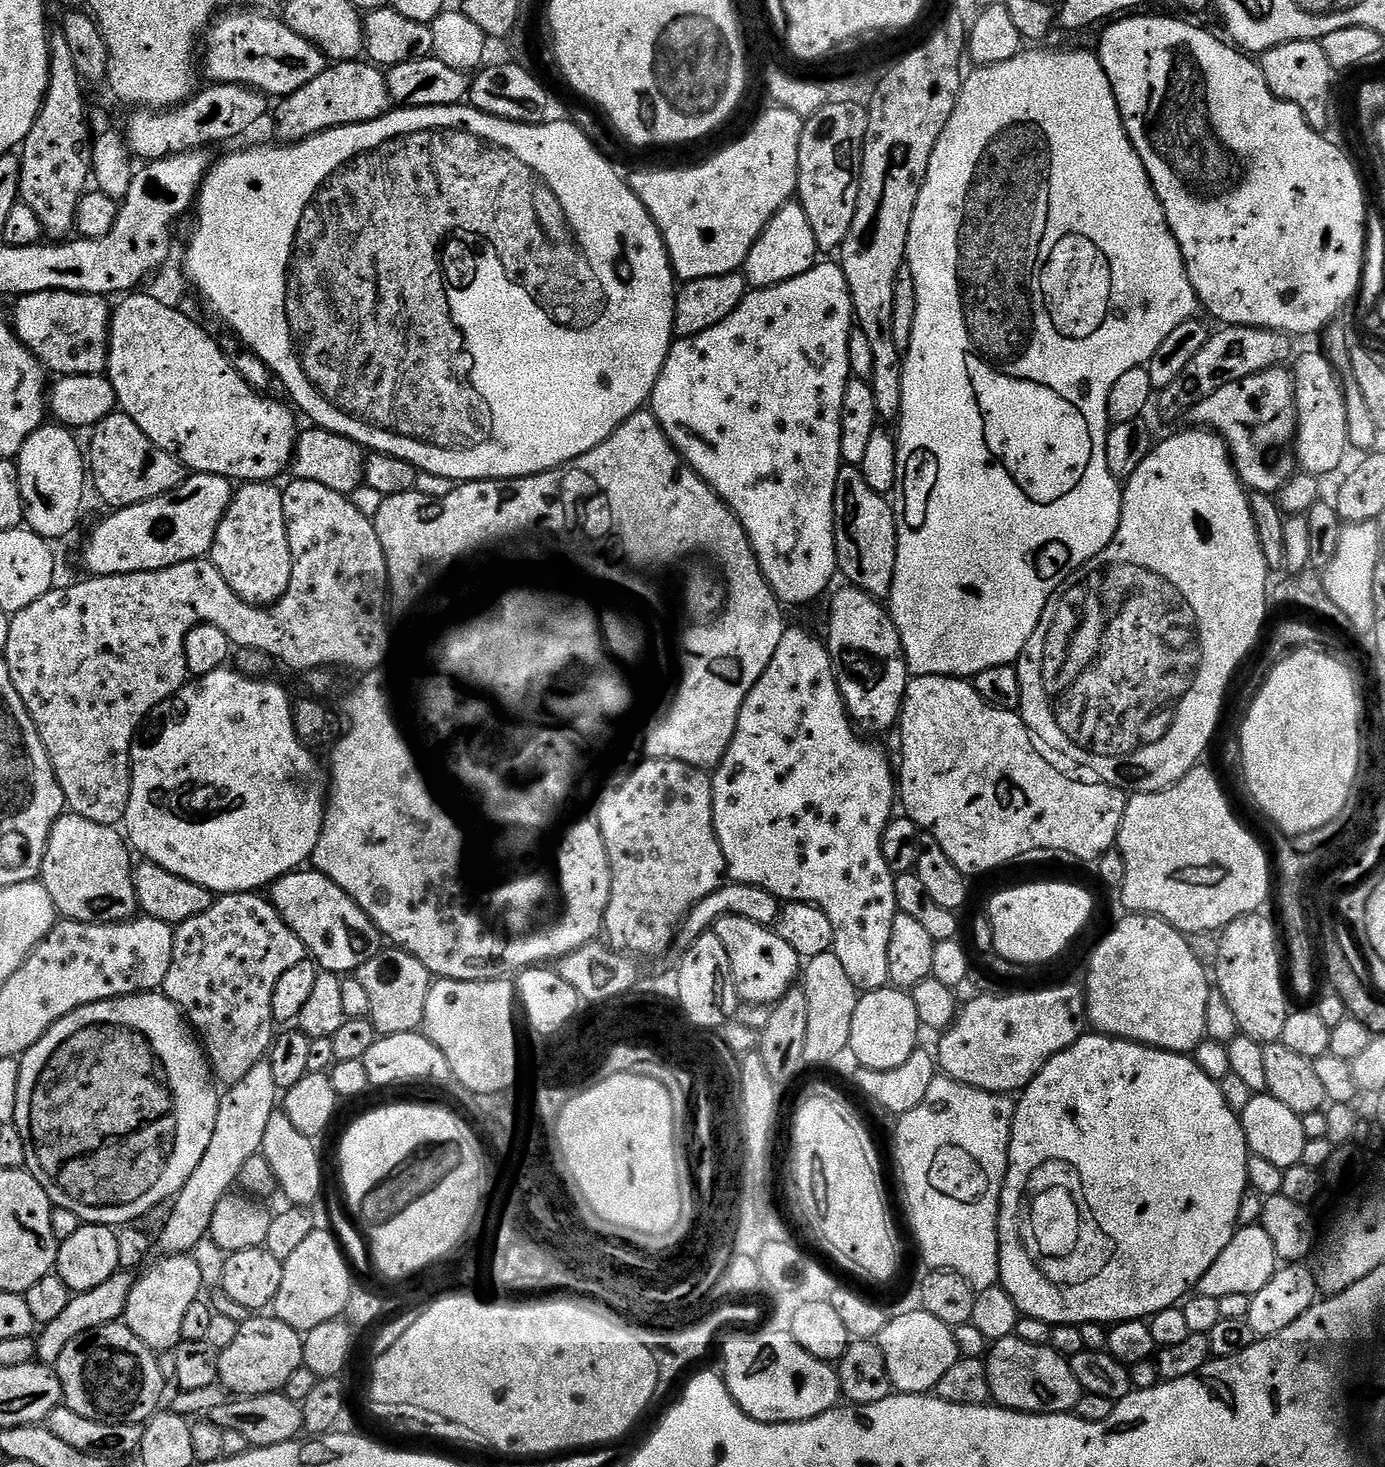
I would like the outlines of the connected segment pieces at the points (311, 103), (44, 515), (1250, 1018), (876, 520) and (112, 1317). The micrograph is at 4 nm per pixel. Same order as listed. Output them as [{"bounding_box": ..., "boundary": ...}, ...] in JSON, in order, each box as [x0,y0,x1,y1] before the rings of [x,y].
[{"bounding_box":[274,58,393,144],"boundary":[[[360,58],[333,63],[325,68],[322,74],[318,74],[318,78],[314,78],[312,82],[306,82],[306,86],[294,90],[294,94],[283,97],[277,104],[280,105],[277,108],[275,105],[274,108],[277,136],[275,139],[286,144],[297,144],[300,140],[316,135],[317,132],[325,132],[328,128],[338,128],[342,124],[361,124],[377,120],[393,107],[388,93],[387,75],[377,65]]]},{"bounding_box":[16,423,86,542],"boundary":[[[45,423],[26,438],[16,464],[27,527],[49,542],[70,535],[80,520],[84,484],[86,488],[86,456],[81,441],[79,444],[72,436],[75,435],[59,423]]]},{"bounding_box":[1214,914,1290,1045],"boundary":[[[1257,914],[1230,922],[1219,933],[1218,960],[1214,967],[1215,987],[1226,998],[1234,1018],[1238,1018],[1241,1033],[1263,1045],[1279,1041],[1290,1011],[1286,968],[1280,965],[1282,936],[1276,933],[1272,924],[1273,917],[1260,917]]]},{"bounding_box":[836,464,898,598],"boundary":[[[844,464],[838,470],[838,482],[836,483],[836,562],[838,572],[841,577],[845,576],[847,583],[853,588],[861,588],[864,592],[877,598],[887,597],[888,591],[892,589],[892,579],[894,578],[894,562],[898,558],[898,537],[896,536],[897,509],[888,505],[889,497],[885,493],[872,489],[870,482],[860,473],[859,467],[855,464]]]},{"bounding_box":[36,1270,136,1366],"boundary":[[[121,1270],[115,1272],[102,1286],[94,1286],[94,1290],[75,1293],[69,1299],[66,1310],[54,1318],[54,1322],[43,1325],[39,1329],[38,1339],[36,1340],[36,1360],[39,1363],[55,1366],[62,1350],[74,1342],[82,1334],[90,1330],[98,1330],[98,1326],[117,1323],[123,1317],[126,1310],[126,1302],[130,1298],[130,1290],[136,1285],[136,1276],[131,1271]]]}]

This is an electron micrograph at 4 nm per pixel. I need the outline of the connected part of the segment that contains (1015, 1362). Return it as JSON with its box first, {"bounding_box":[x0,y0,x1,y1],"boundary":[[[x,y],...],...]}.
{"bounding_box":[984,1334,1082,1416],"boundary":[[[1015,1334],[997,1340],[989,1347],[984,1370],[988,1375],[989,1397],[999,1407],[1009,1408],[1012,1412],[1028,1412],[1031,1416],[1062,1416],[1075,1410],[1082,1395],[1078,1378],[1074,1378],[1072,1365],[1065,1357],[1048,1344],[1031,1345]]]}

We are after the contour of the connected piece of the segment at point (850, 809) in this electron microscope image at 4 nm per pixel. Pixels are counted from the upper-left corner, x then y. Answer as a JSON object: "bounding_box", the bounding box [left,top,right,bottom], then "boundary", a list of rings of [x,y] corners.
{"bounding_box":[712,627,898,993],"boundary":[[[785,627],[782,642],[778,642],[778,650],[774,650],[774,658],[770,666],[766,666],[766,674],[758,678],[754,690],[746,698],[744,708],[740,712],[740,724],[736,728],[736,736],[728,755],[718,765],[712,776],[712,797],[714,798],[714,830],[718,842],[722,846],[726,872],[737,884],[758,886],[776,896],[782,902],[816,904],[823,910],[830,924],[834,927],[836,957],[841,959],[846,974],[860,993],[873,992],[887,987],[889,978],[889,944],[890,931],[896,917],[898,906],[894,893],[896,876],[886,866],[886,858],[882,854],[882,834],[888,821],[893,819],[892,807],[898,804],[898,780],[894,775],[894,764],[876,744],[867,744],[865,737],[854,727],[854,721],[848,714],[848,708],[836,684],[836,670],[832,666],[832,656],[828,653],[828,645],[823,639],[811,636],[804,628]]]}

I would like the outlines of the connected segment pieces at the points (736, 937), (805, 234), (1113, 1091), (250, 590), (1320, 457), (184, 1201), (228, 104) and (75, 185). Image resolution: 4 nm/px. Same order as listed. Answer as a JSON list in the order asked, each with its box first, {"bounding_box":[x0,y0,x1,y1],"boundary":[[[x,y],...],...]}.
[{"bounding_box":[714,916,802,1006],"boundary":[[[737,916],[722,917],[717,922],[714,931],[718,938],[722,938],[722,946],[726,946],[726,954],[730,954],[730,966],[736,979],[736,991],[739,992],[740,999],[745,1005],[768,1004],[767,1006],[775,1006],[799,981],[796,979],[800,976],[802,957],[787,942],[782,942],[779,931]]]},{"bounding_box":[742,202,818,289],"boundary":[[[799,202],[783,204],[770,218],[763,234],[756,239],[750,254],[746,258],[742,275],[753,289],[769,288],[782,282],[790,282],[790,278],[798,278],[798,274],[806,274],[818,262],[818,249],[814,230],[806,219],[806,210],[802,210]]]},{"bounding_box":[998,1034,1250,1326],"boundary":[[[1085,1034],[1046,1062],[1044,1069],[1019,1093],[1015,1106],[1008,1169],[1004,1175],[998,1214],[998,1284],[1010,1294],[1021,1317],[1038,1319],[1051,1326],[1111,1326],[1122,1320],[1151,1318],[1162,1310],[1177,1307],[1199,1285],[1202,1274],[1214,1266],[1218,1254],[1222,1254],[1232,1241],[1238,1227],[1238,1206],[1242,1206],[1242,1198],[1249,1191],[1246,1166],[1250,1153],[1246,1134],[1238,1113],[1226,1106],[1226,1098],[1222,1098],[1217,1080],[1203,1073],[1202,1066],[1198,1066],[1191,1055],[1167,1052],[1133,1040],[1119,1040],[1117,1036]]]},{"bounding_box":[210,482,292,604],"boundary":[[[244,482],[232,493],[232,500],[212,543],[210,559],[218,574],[247,604],[276,603],[292,577],[290,524],[286,519],[281,489],[272,482]]]},{"bounding_box":[1291,351,1350,478],"boundary":[[[1323,351],[1304,352],[1297,355],[1296,368],[1291,369],[1292,381],[1296,383],[1296,453],[1297,465],[1305,473],[1317,478],[1324,478],[1327,472],[1332,472],[1344,460],[1344,455],[1350,452],[1348,443],[1348,398],[1344,394],[1344,385],[1338,375],[1338,369]]]},{"bounding_box":[158,1063,278,1256],"boundary":[[[267,1063],[252,1065],[242,1082],[231,1085],[225,1092],[228,1093],[225,1096],[223,1093],[216,1105],[210,1146],[206,1146],[202,1162],[198,1162],[194,1174],[186,1178],[186,1186],[182,1186],[182,1190],[171,1201],[172,1209],[168,1212],[164,1233],[160,1240],[158,1236],[158,1248],[161,1248],[164,1256],[191,1253],[198,1242],[208,1236],[218,1202],[222,1202],[222,1198],[237,1187],[240,1171],[242,1166],[246,1166],[246,1161],[261,1155],[260,1147],[266,1125],[278,1108],[278,1089]]]},{"bounding_box":[127,83,269,162],"boundary":[[[209,83],[207,87],[201,87],[183,104],[173,104],[171,108],[157,110],[137,107],[133,111],[136,113],[128,120],[127,151],[133,157],[141,156],[141,161],[147,162],[161,160],[174,152],[185,152],[190,148],[205,149],[212,146],[208,144],[238,139],[247,128],[254,127],[267,112],[269,115],[269,97],[255,88],[247,88],[245,84],[213,83]]]},{"bounding_box":[19,31,90,238],"boundary":[[[53,31],[48,38],[48,89],[42,110],[19,153],[19,199],[30,206],[34,214],[38,214],[38,222],[44,227],[44,236],[48,238],[64,238],[75,229],[77,203],[84,197],[90,184],[90,112],[84,109],[83,87],[85,85],[74,66],[74,58],[70,55],[70,46],[66,46],[63,31]]]}]

